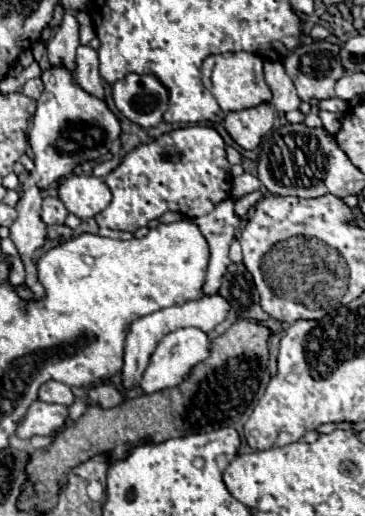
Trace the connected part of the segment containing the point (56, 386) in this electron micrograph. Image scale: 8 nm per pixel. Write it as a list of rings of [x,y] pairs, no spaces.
[[[48,380],[46,384],[40,386],[40,394],[38,398],[42,402],[50,402],[50,404],[62,404],[62,406],[70,406],[74,402],[74,394],[72,390],[56,380]]]

